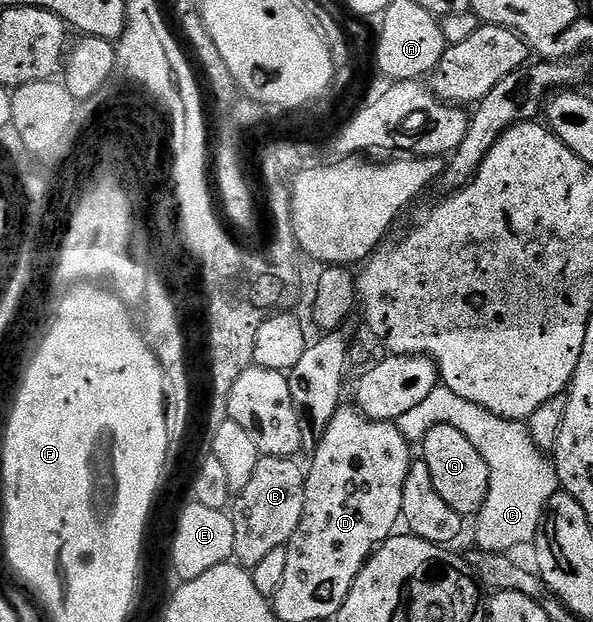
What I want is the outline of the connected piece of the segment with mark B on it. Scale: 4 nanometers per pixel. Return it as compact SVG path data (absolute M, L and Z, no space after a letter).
M262 457L255 467L255 475L251 475L251 483L247 483L247 487L243 487L241 493L236 494L231 502L231 516L233 519L233 526L235 527L235 547L233 548L233 557L236 564L240 565L242 569L252 570L259 567L259 562L263 560L271 551L276 551L279 547L288 546L291 535L295 535L295 527L299 527L299 523L303 519L303 503L305 502L305 474L306 470L297 466L298 462L291 457Z

